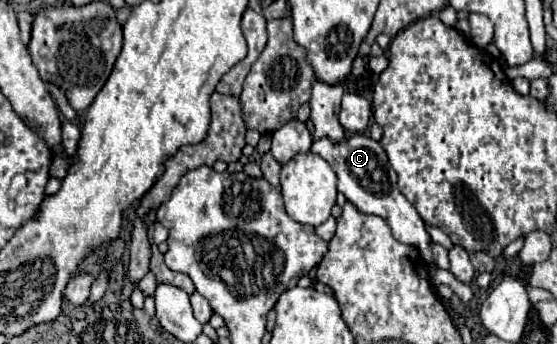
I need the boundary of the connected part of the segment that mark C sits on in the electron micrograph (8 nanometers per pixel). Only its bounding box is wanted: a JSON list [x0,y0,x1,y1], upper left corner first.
[312,135,432,263]

